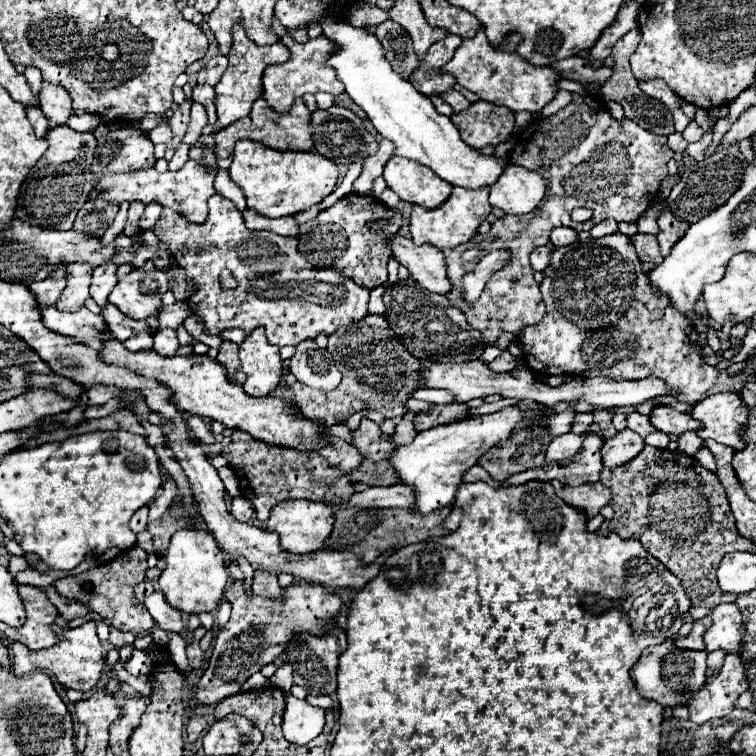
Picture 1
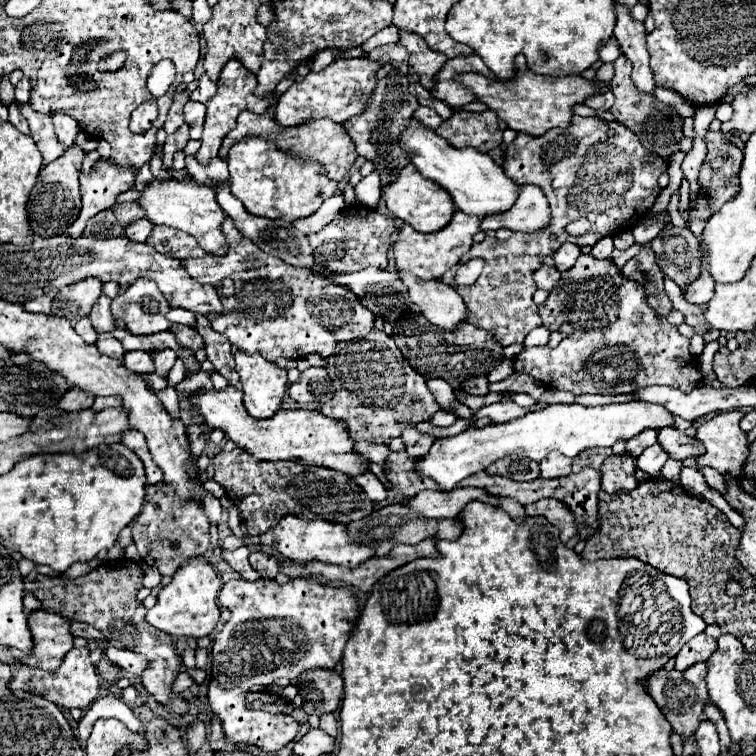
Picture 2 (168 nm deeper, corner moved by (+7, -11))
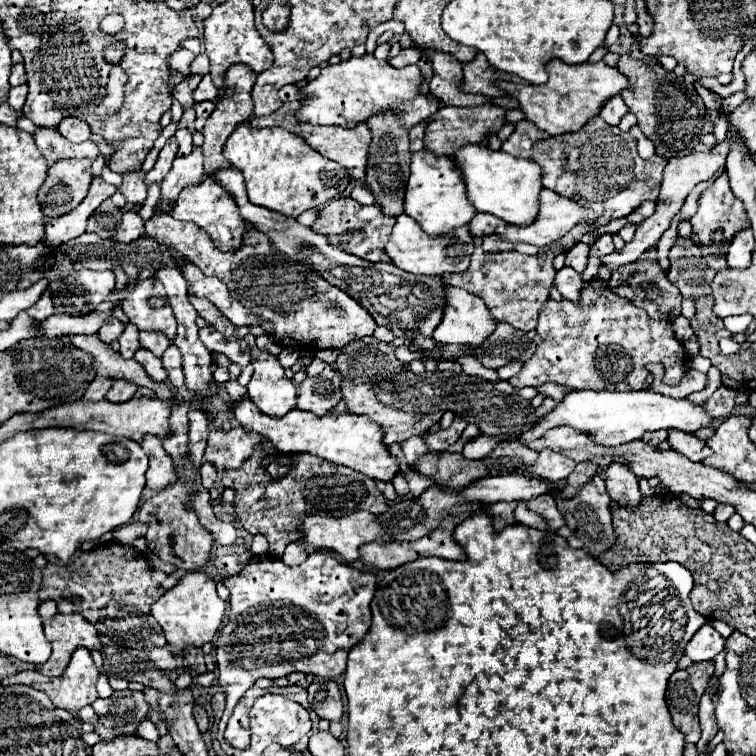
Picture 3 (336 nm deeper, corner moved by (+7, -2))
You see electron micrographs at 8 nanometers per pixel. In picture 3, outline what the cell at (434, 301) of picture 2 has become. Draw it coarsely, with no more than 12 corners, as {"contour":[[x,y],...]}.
{"contour":[[445,285],[437,343],[481,345],[495,321],[481,297]]}

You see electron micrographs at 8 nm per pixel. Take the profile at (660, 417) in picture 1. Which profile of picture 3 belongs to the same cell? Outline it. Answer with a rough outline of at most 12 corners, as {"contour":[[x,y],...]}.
{"contour":[[669,431],[673,451],[691,461],[711,453],[705,441],[685,431]]}

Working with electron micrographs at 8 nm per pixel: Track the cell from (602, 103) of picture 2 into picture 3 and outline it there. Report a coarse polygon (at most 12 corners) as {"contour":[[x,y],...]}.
{"contour":[[619,95],[601,107],[601,117],[609,125],[619,125],[627,105]]}

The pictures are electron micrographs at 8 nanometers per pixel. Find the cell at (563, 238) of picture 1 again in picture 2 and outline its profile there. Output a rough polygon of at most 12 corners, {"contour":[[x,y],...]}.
{"contour":[[567,242],[553,254],[555,268],[565,272],[575,266],[581,248]]}

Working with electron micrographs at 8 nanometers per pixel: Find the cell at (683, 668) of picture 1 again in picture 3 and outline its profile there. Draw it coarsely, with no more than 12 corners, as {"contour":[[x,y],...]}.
{"contour":[[713,661],[677,669],[667,683],[673,725],[699,739],[699,699]]}

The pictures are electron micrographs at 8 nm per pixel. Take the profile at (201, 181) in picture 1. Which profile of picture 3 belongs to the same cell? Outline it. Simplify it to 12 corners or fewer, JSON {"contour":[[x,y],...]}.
{"contour":[[217,181],[185,187],[167,211],[205,229],[221,251],[249,227]]}

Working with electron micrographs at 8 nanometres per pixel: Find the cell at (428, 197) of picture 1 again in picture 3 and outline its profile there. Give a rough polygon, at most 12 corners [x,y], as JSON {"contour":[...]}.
{"contour":[[417,151],[403,211],[445,235],[477,213],[459,169]]}

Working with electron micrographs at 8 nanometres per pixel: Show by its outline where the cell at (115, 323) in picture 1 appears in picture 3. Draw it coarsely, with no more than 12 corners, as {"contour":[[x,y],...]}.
{"contour":[[139,331],[141,347],[157,357],[169,347],[169,337],[157,331]]}

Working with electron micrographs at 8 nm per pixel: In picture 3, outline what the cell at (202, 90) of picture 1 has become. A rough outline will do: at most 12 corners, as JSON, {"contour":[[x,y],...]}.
{"contour":[[215,101],[195,103],[197,113],[195,129],[201,131]]}

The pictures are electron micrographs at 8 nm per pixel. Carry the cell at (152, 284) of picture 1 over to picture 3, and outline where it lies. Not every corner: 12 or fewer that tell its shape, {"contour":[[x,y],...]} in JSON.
{"contour":[[157,277],[137,281],[121,309],[141,331],[175,337]]}

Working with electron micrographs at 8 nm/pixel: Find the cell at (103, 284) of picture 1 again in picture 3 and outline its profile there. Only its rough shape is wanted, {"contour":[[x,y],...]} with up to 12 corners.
{"contour":[[113,315],[97,335],[103,343],[111,343],[123,333],[125,325]]}

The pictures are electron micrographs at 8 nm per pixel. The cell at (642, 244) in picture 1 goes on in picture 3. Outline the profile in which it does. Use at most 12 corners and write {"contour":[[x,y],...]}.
{"contour":[[649,249],[609,287],[651,319],[681,315],[679,289]]}

